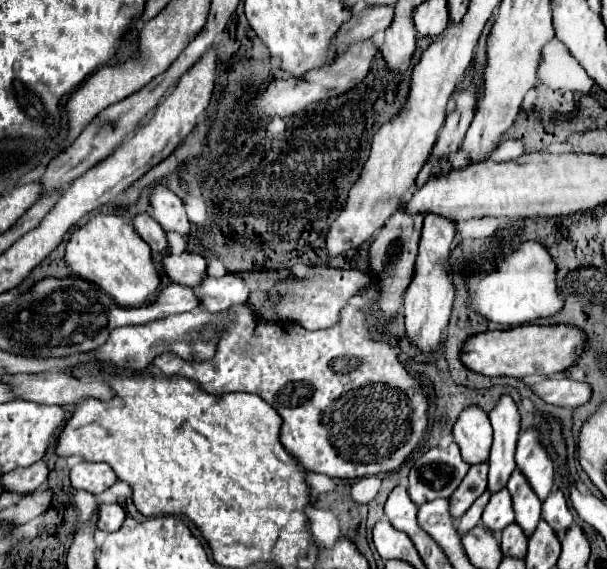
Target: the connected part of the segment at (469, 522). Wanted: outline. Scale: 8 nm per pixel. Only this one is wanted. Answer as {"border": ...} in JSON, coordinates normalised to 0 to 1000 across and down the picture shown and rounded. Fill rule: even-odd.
{"border":[[[797,865],[797,868],[774,889],[774,896],[758,910],[758,917],[755,917],[755,938],[758,938],[758,942],[764,942],[768,935],[774,935],[774,928],[781,928],[781,924],[791,917],[794,896],[797,896],[797,889],[804,886],[804,879],[807,879],[807,868]]]}

